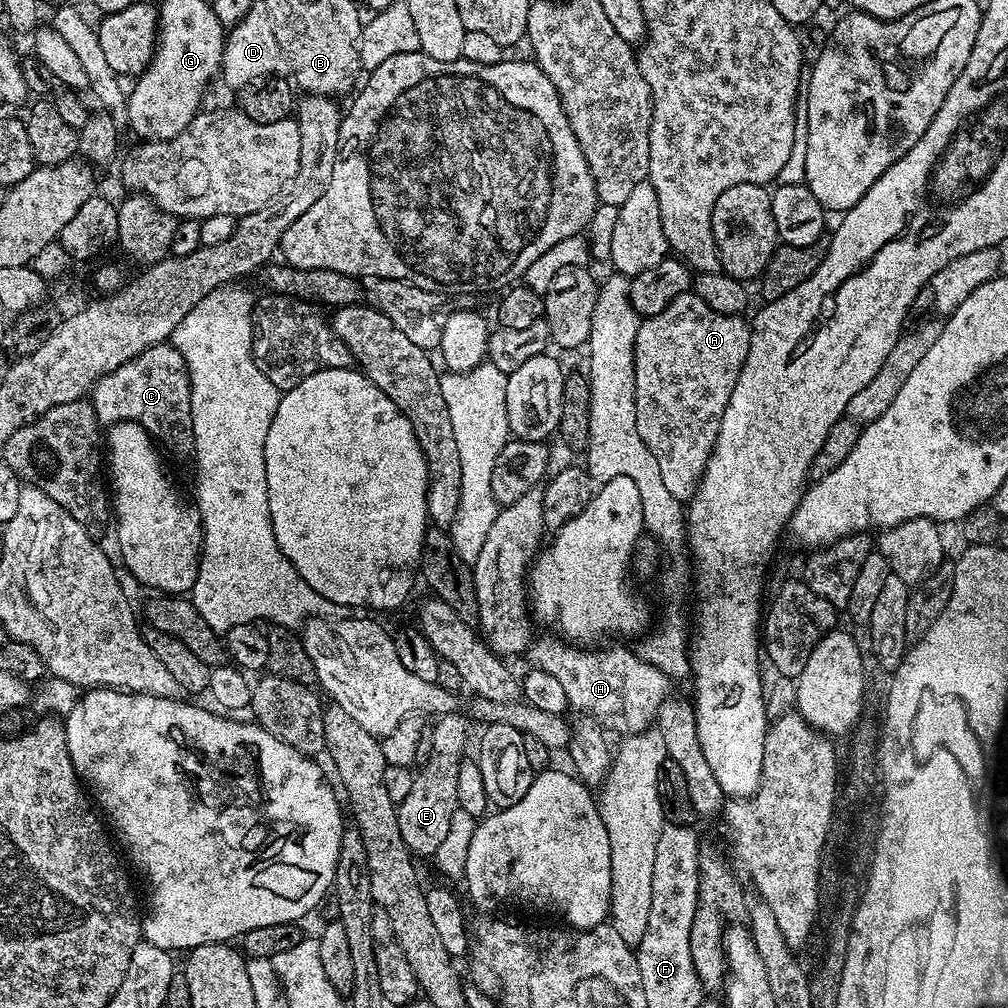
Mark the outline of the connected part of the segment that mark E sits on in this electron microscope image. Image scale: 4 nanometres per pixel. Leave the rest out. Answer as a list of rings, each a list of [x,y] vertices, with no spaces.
[[[459,711],[446,712],[439,717],[437,723],[431,725],[434,743],[431,744],[431,755],[426,764],[418,768],[414,775],[414,787],[402,802],[396,805],[398,814],[398,830],[402,830],[402,842],[406,842],[408,851],[413,857],[435,857],[438,846],[446,839],[450,826],[450,818],[459,809],[458,770],[466,759],[464,747],[468,744],[467,715],[460,716]]]

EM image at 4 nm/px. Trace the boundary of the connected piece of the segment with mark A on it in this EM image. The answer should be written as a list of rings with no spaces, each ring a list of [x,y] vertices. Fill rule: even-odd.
[[[695,291],[680,294],[662,310],[662,314],[641,319],[638,338],[634,342],[634,390],[636,391],[636,425],[642,442],[654,454],[666,490],[682,502],[691,500],[700,485],[706,462],[714,450],[722,414],[734,394],[738,374],[750,350],[752,329],[743,315],[727,316],[710,310]]]

